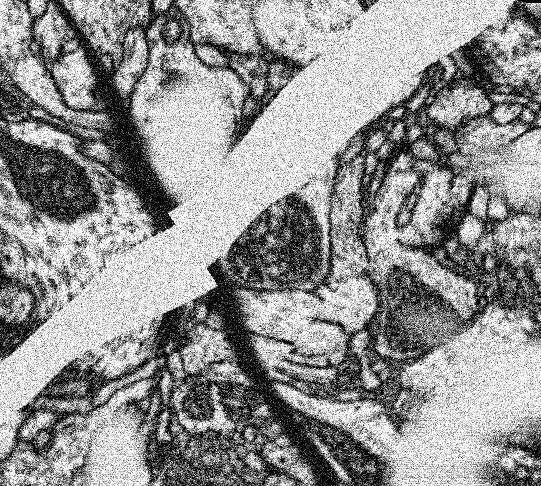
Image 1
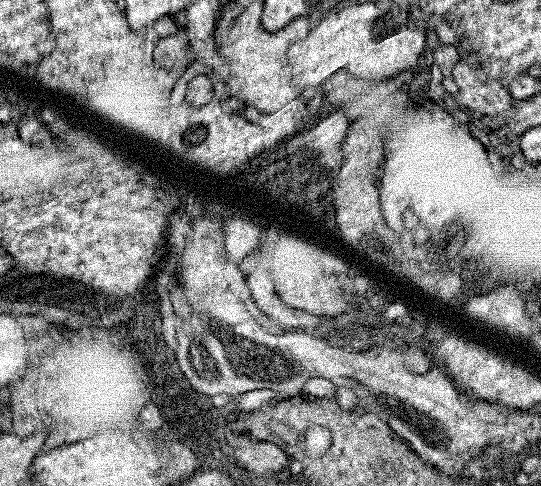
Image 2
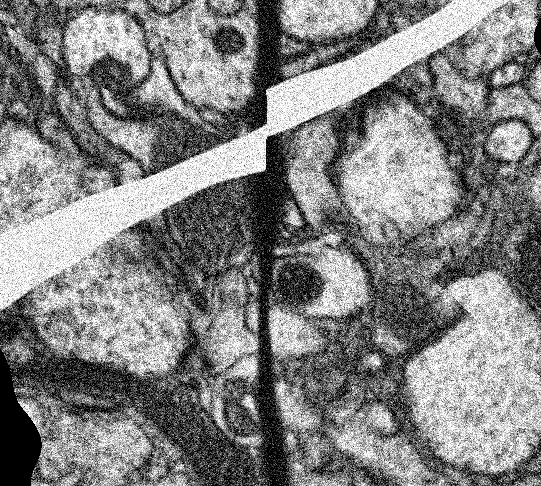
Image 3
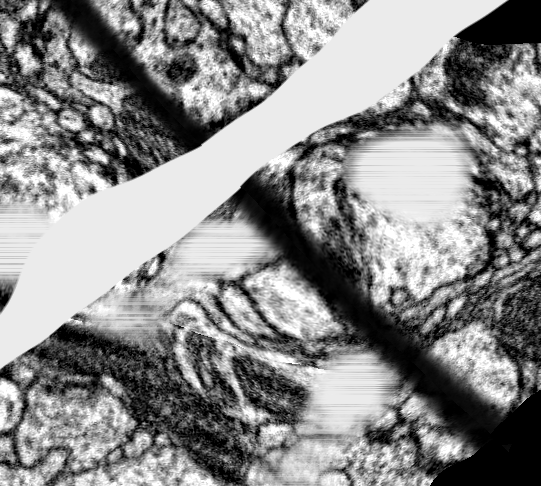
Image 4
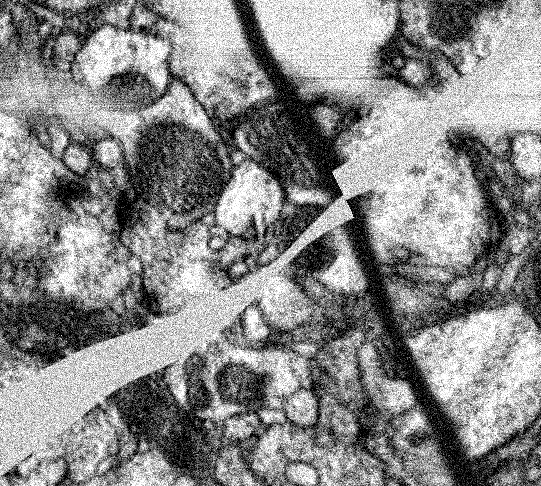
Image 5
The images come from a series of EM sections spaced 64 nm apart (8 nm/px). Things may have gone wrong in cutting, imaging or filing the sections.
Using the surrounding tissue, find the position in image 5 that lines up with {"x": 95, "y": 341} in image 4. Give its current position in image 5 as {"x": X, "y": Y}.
{"x": 59, "y": 315}

